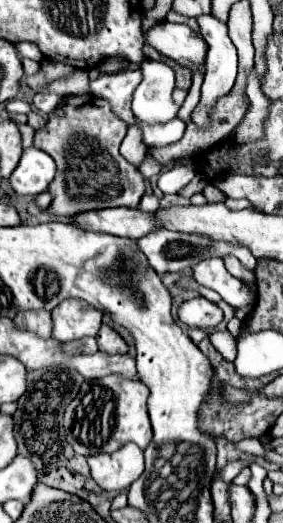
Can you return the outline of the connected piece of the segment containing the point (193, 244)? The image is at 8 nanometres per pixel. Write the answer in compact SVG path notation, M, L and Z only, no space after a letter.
M158 229L158 231L152 231L144 237L140 237L138 241L138 249L146 255L150 267L158 273L158 275L164 275L166 271L172 271L172 273L180 273L184 271L186 267L194 267L198 265L202 259L206 257L224 257L224 255L234 255L240 259L240 263L248 269L248 271L254 271L256 269L256 259L254 255L246 249L246 247L232 247L230 243L216 243L212 239L204 239L200 235L184 235L184 233L176 233L176 231L168 231L168 229Z

